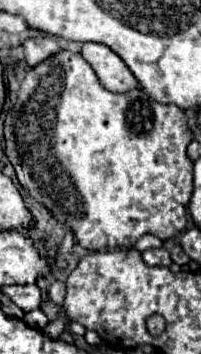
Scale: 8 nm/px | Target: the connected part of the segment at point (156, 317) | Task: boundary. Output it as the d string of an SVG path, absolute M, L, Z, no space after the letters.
M152 314L148 320L146 320L146 328L152 336L160 336L164 332L164 318L160 314Z

